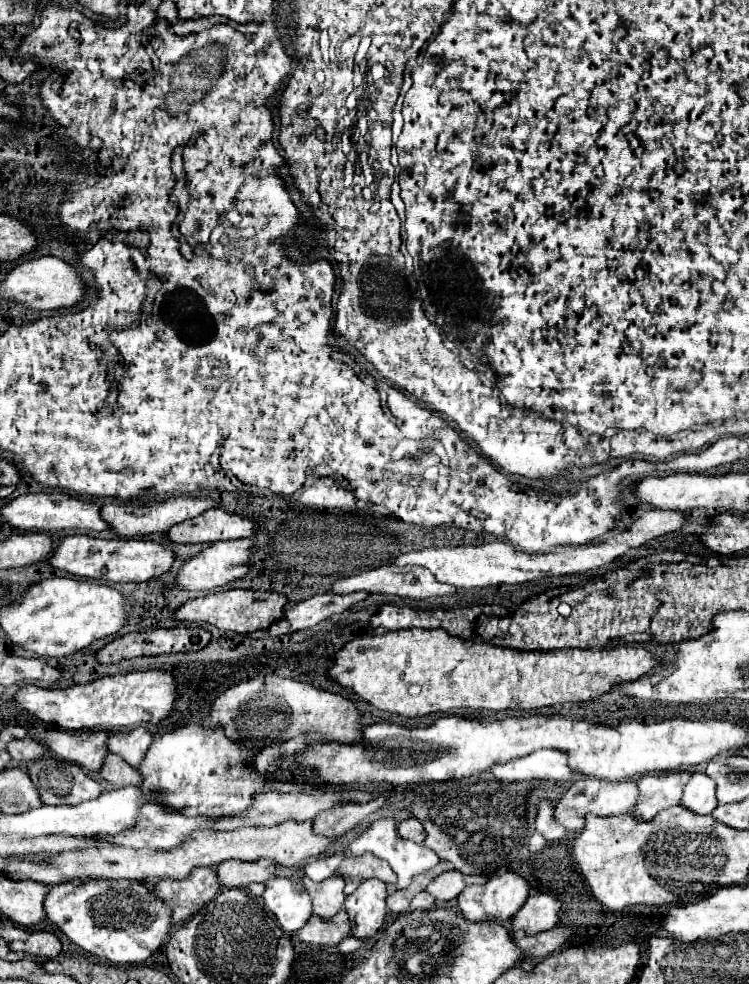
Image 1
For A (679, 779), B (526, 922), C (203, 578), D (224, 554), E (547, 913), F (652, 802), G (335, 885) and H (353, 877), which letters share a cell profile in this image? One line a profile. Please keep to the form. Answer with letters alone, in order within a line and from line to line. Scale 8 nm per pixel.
A F
B E
C D
G
H

